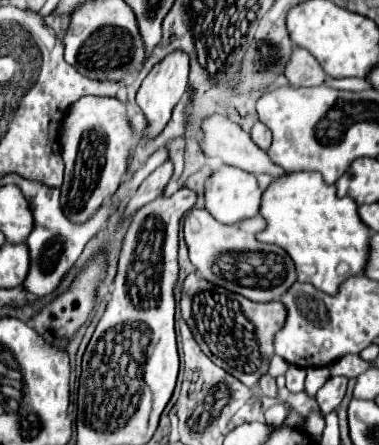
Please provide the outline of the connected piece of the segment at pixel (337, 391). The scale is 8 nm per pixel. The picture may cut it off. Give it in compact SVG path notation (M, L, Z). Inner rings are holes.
M329 377L325 387L319 389L317 393L317 403L319 403L319 409L327 415L329 411L337 409L337 405L343 401L345 397L345 391L347 391L347 383L349 379L347 377Z

